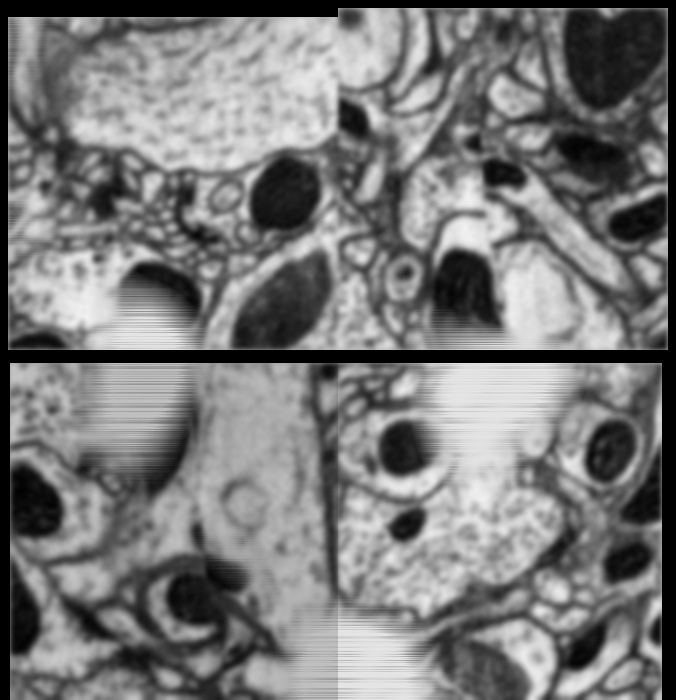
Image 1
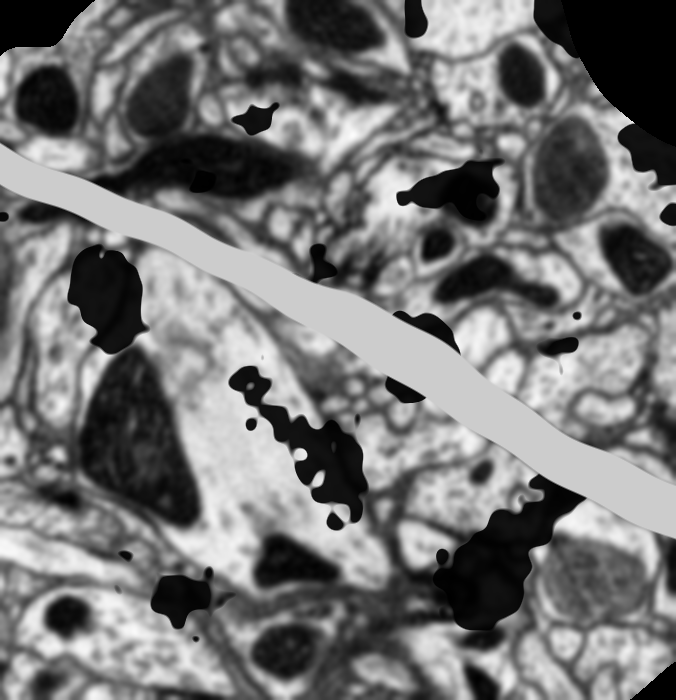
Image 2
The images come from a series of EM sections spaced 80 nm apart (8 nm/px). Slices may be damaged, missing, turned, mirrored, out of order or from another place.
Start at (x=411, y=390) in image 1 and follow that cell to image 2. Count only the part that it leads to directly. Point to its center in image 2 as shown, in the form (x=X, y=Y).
(x=399, y=413)

